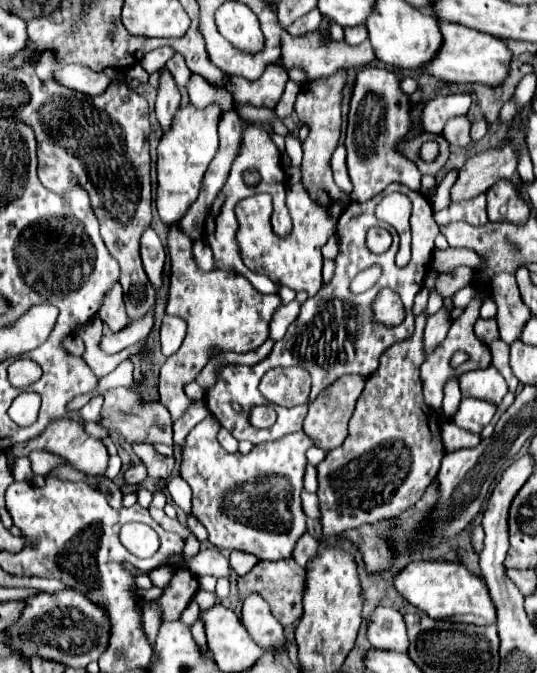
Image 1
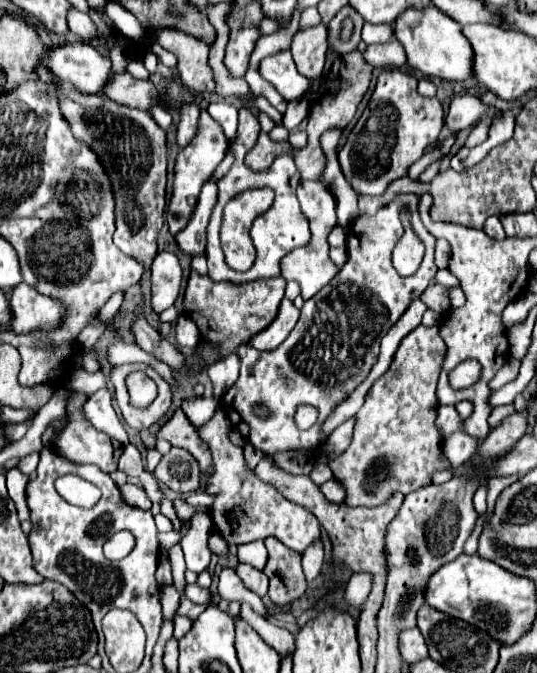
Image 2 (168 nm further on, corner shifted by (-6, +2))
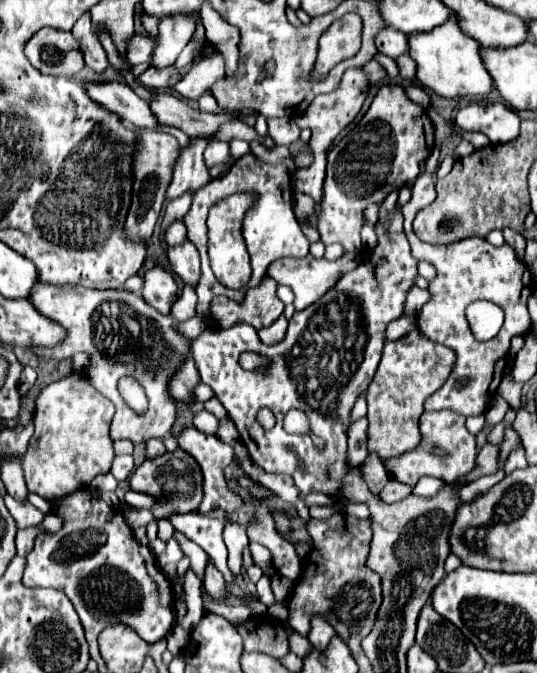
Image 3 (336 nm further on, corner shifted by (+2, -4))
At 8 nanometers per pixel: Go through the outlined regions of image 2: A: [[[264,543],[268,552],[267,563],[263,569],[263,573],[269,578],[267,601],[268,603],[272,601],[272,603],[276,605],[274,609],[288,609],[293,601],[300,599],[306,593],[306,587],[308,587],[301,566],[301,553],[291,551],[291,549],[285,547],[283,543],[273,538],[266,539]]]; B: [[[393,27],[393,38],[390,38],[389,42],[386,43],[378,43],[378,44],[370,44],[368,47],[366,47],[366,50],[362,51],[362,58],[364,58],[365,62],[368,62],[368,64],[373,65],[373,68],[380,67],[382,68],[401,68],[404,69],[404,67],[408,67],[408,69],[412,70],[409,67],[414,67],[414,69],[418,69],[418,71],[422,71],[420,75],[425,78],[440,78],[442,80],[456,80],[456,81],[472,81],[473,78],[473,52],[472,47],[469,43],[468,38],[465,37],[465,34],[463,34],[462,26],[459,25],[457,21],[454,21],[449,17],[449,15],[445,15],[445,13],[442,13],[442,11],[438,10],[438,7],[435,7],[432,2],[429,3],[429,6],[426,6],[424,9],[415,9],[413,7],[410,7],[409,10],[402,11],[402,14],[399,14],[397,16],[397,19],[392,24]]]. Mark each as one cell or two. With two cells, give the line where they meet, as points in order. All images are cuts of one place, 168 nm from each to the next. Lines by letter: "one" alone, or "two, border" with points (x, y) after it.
A: one
B: two, border (393, 38), (399, 43), (405, 53), (406, 66)

